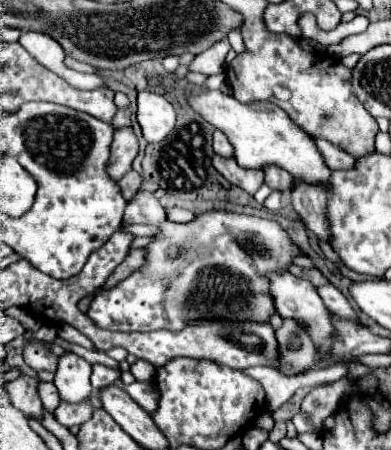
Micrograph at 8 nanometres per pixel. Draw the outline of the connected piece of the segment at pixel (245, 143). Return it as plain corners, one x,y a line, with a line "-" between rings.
203,88
197,96
187,96
189,104
195,112
199,112
209,124
223,130
229,138
229,142
235,148
235,160
243,168
251,170
263,170
267,164
277,164
279,168
293,174
297,180
303,180
307,184
323,184
325,188
331,188
331,168
327,168
323,156
319,156
319,148
315,148
315,140
307,136
289,116
283,112
283,108
271,104
271,102
253,102
253,104
241,104
233,96
227,96
219,90
207,90

